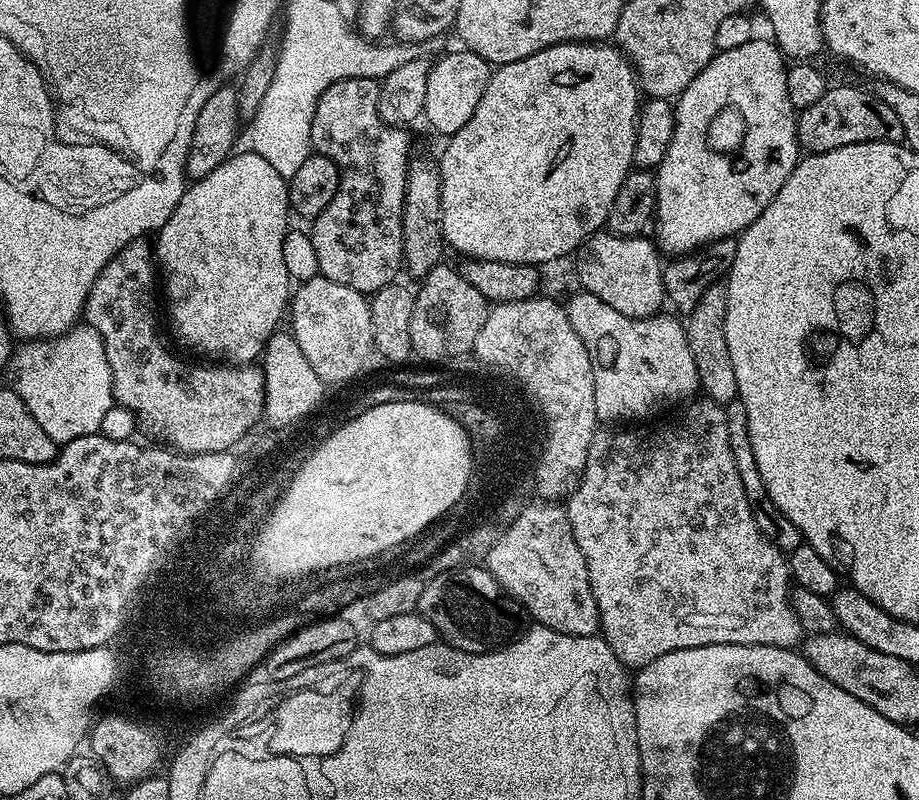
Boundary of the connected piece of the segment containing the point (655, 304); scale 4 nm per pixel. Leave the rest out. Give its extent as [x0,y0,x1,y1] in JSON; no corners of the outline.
[574,230,665,320]

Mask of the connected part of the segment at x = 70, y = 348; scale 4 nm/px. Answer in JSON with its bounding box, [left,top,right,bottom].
[10,326,114,446]

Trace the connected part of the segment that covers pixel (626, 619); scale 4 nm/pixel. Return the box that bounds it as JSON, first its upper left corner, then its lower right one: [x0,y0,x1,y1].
[566,398,805,670]

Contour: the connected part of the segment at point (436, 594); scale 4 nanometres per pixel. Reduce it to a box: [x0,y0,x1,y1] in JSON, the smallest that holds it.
[419,571,520,652]

